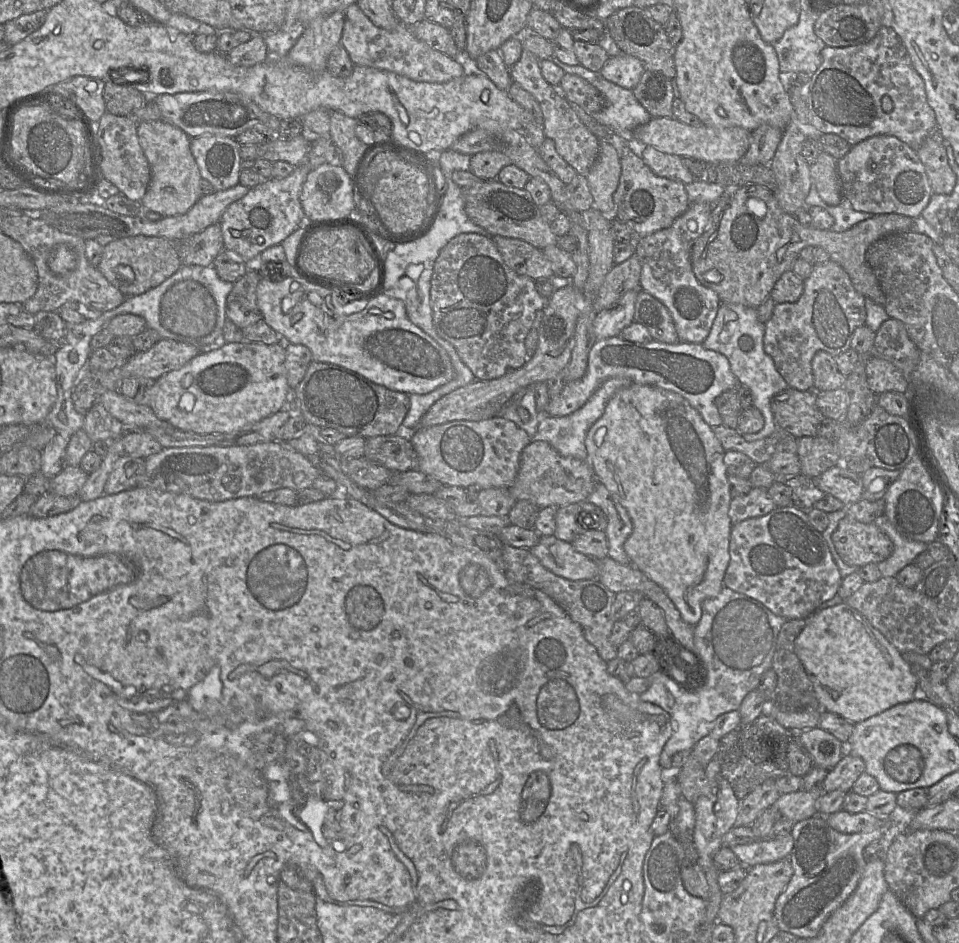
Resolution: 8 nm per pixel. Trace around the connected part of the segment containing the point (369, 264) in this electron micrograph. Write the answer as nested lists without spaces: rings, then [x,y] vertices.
[[[349,226],[324,228],[311,234],[300,256],[300,265],[314,275],[353,286],[364,282],[375,268],[364,236],[358,229]]]

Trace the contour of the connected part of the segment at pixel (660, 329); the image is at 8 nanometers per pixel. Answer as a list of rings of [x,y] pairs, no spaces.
[[[641,289],[635,302],[634,321],[645,326],[654,340],[667,344],[679,342],[669,310],[661,301]]]

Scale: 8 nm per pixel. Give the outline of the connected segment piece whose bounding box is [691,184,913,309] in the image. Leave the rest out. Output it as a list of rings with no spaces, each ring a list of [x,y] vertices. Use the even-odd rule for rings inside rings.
[[[745,184],[739,187],[732,196],[722,196],[710,204],[712,204],[712,212],[709,225],[692,246],[693,273],[703,286],[717,293],[722,303],[741,304],[755,309],[770,297],[775,283],[784,272],[792,270],[794,261],[800,257],[800,251],[807,246],[823,248],[829,254],[830,260],[838,263],[845,270],[858,293],[876,304],[884,306],[886,298],[875,273],[866,261],[866,251],[872,243],[885,236],[910,232],[913,221],[913,218],[904,215],[881,214],[861,221],[843,232],[804,227],[794,215],[786,213],[781,208],[771,190],[758,184]],[[750,198],[759,199],[765,204],[766,214],[763,217],[758,217],[749,211],[747,201]],[[711,269],[716,269],[720,273],[721,280],[719,282],[711,283],[704,280],[704,273]]]

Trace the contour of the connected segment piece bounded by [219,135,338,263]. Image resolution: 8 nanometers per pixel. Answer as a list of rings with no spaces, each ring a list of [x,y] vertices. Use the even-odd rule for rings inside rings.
[[[309,135],[312,138],[310,151],[305,160],[295,168],[294,172],[286,178],[270,178],[263,181],[261,184],[251,188],[249,192],[241,199],[233,202],[222,214],[219,224],[221,226],[224,251],[232,251],[238,254],[244,262],[250,262],[254,258],[273,245],[281,244],[282,241],[298,228],[303,228],[303,232],[307,226],[314,220],[308,220],[301,205],[301,192],[308,174],[325,163],[331,163],[337,157],[337,149],[331,140],[330,136]]]

